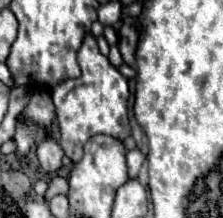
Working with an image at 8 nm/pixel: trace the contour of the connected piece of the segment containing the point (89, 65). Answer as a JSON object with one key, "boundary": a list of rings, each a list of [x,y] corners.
{"boundary":[[[90,32],[86,34],[78,50],[78,66],[82,70],[78,78],[62,80],[58,86],[52,88],[56,120],[62,134],[60,144],[72,162],[78,162],[82,158],[82,146],[94,134],[110,134],[120,140],[126,140],[126,136],[130,134],[130,124],[126,116],[128,112],[126,106],[128,106],[128,96],[130,96],[128,82],[118,72],[118,68],[110,64],[108,56],[104,56],[98,50],[96,38]]]}

